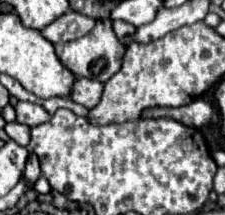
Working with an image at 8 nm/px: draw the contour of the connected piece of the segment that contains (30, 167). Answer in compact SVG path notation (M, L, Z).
M31 153L31 155L29 155L27 165L25 165L25 169L23 169L23 177L27 179L27 187L29 187L29 189L31 189L31 187L37 183L37 179L41 177L39 159L37 159L37 155L35 155L35 153Z

